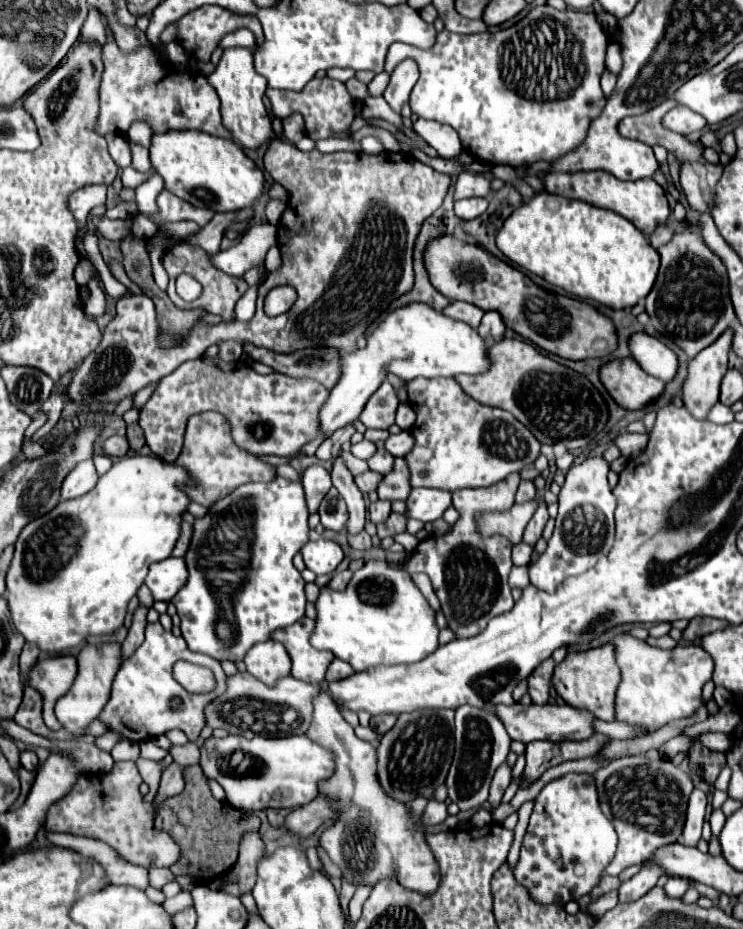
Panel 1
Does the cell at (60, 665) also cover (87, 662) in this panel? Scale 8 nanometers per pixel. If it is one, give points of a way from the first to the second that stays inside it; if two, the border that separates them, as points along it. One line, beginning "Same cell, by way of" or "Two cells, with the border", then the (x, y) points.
Two cells, with the border (62, 728), (61, 722), (55, 715), (55, 705), (62, 696), (65, 696), (70, 691), (76, 679), (78, 673), (76, 653)

